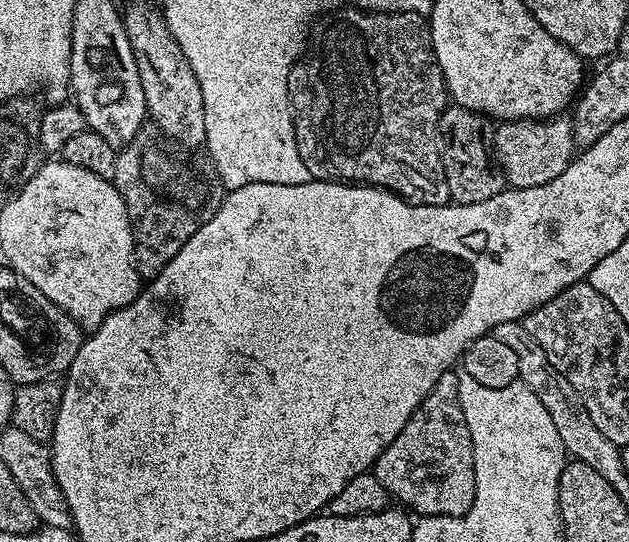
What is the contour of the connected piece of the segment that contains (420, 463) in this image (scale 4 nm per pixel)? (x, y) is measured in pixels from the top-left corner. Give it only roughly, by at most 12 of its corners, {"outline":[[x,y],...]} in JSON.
{"outline":[[455,371],[442,374],[374,474],[417,517],[476,497]]}

